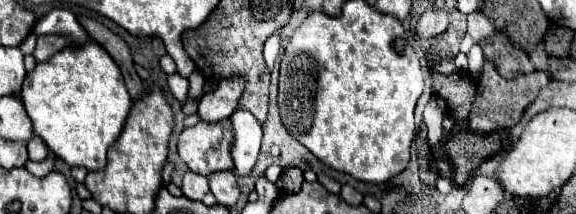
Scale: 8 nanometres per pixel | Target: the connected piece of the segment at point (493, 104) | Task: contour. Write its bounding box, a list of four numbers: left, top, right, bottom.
[468,63,548,133]

